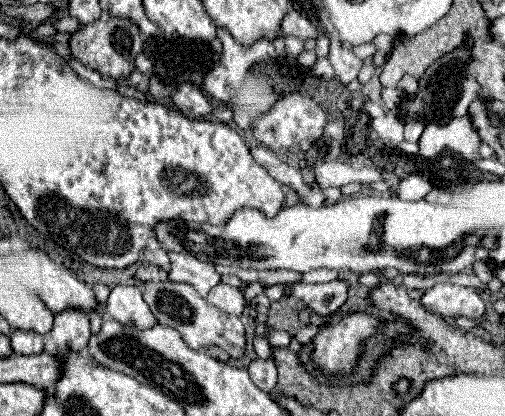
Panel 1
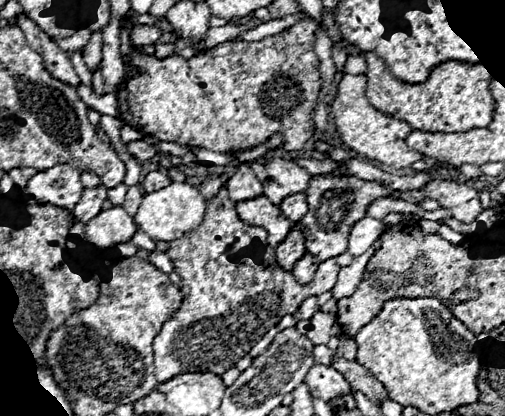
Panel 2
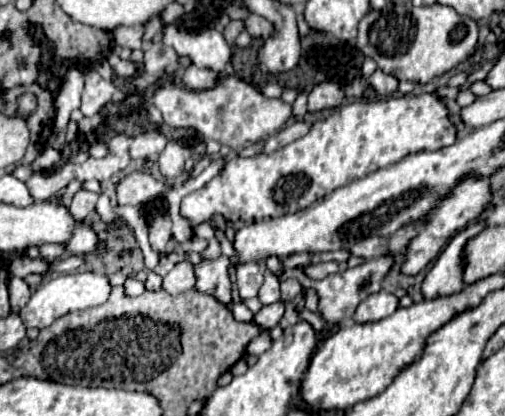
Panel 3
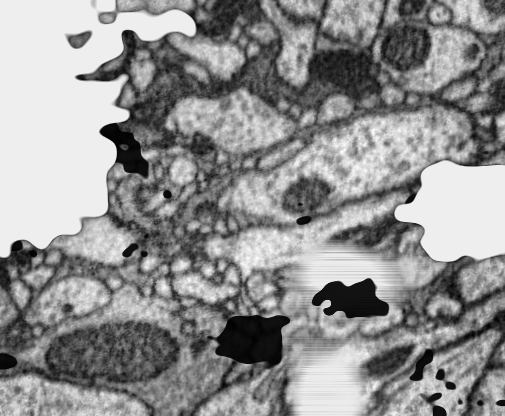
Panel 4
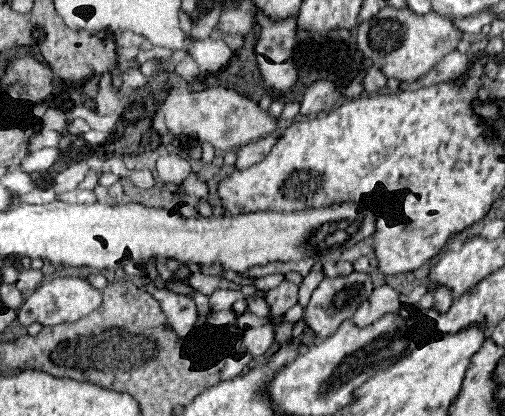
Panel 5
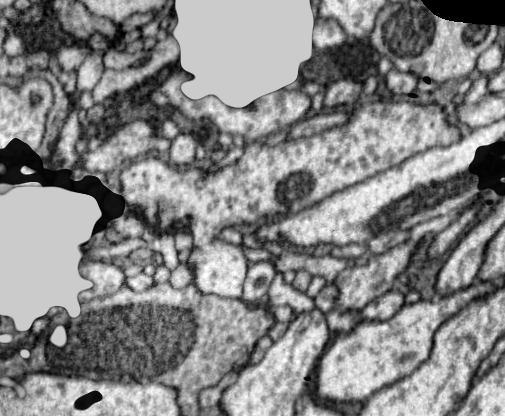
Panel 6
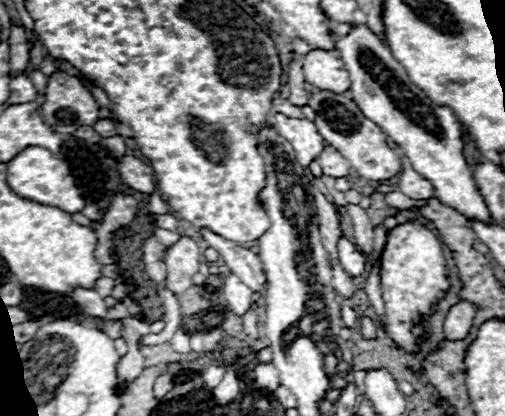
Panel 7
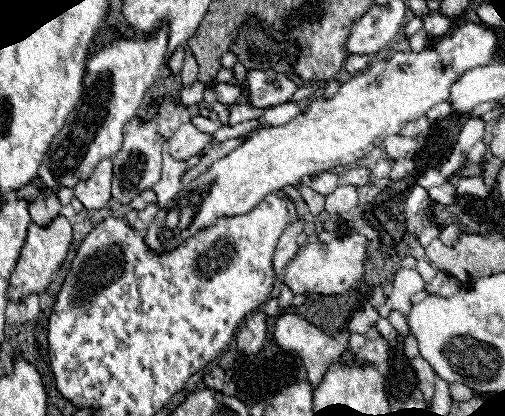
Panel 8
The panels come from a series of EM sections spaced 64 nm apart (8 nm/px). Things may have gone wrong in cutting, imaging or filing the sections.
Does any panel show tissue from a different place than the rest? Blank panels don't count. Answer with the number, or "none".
2

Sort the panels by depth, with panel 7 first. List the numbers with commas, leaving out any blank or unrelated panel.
7, 1, 8, 5, 4, 3, 6

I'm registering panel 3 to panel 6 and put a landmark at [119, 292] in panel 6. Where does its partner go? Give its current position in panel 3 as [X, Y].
[111, 300]

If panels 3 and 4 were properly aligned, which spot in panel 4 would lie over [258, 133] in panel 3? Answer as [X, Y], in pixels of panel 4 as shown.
[270, 141]

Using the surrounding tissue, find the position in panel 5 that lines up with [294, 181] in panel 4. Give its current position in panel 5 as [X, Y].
[284, 171]

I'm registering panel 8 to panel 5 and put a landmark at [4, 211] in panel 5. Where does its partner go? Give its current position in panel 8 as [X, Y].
[466, 81]

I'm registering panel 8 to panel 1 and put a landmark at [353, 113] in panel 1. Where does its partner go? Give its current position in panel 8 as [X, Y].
[388, 239]

